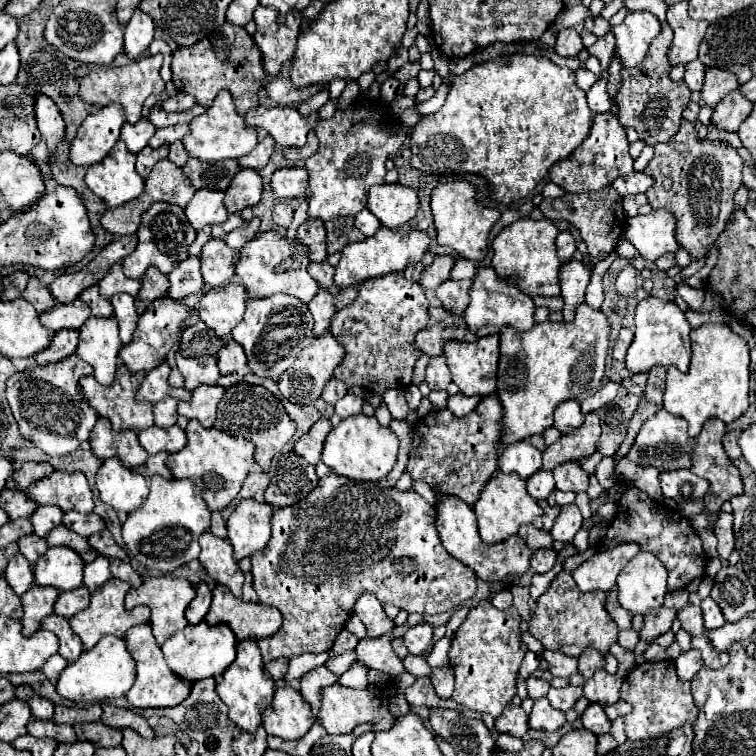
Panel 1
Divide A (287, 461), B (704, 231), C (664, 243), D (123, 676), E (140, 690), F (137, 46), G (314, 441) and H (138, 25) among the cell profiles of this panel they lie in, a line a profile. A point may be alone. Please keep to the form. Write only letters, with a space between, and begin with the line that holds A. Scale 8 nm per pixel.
A
B
C
D
E
F H
G

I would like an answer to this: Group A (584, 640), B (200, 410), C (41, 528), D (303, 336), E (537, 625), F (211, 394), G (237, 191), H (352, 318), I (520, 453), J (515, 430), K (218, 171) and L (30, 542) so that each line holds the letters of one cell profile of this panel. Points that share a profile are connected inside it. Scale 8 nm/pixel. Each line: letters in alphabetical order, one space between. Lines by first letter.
A E
B F
C
D
G
H
I
J
K
L

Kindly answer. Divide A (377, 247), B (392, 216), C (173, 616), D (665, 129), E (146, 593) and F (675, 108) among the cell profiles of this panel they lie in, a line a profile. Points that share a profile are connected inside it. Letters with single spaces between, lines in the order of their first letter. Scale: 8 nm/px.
A
B
C E
D F

